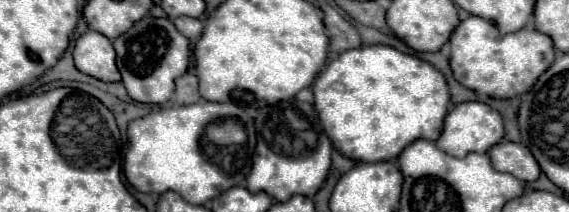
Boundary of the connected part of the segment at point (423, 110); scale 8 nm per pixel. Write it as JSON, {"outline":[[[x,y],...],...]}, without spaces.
{"outline":[[[389,45],[343,51],[313,83],[315,109],[333,147],[353,161],[391,161],[417,139],[435,141],[449,109],[445,77],[431,63]]]}

